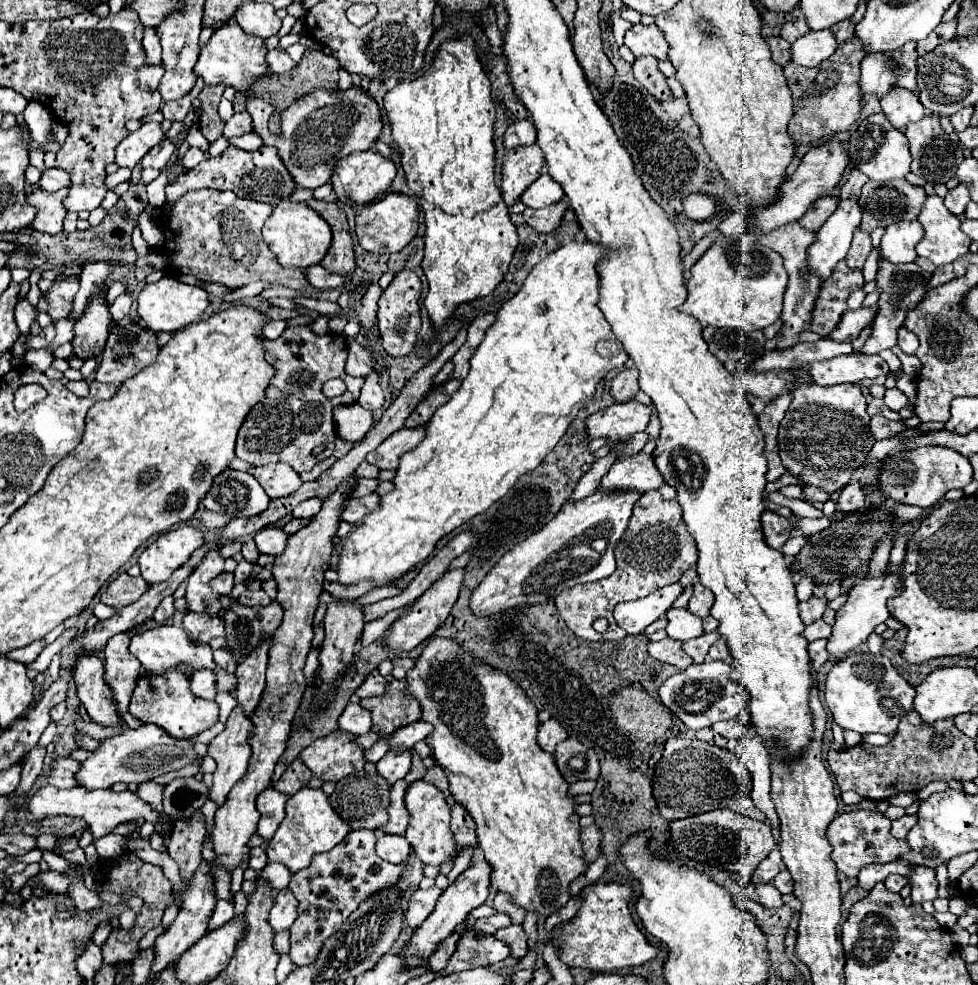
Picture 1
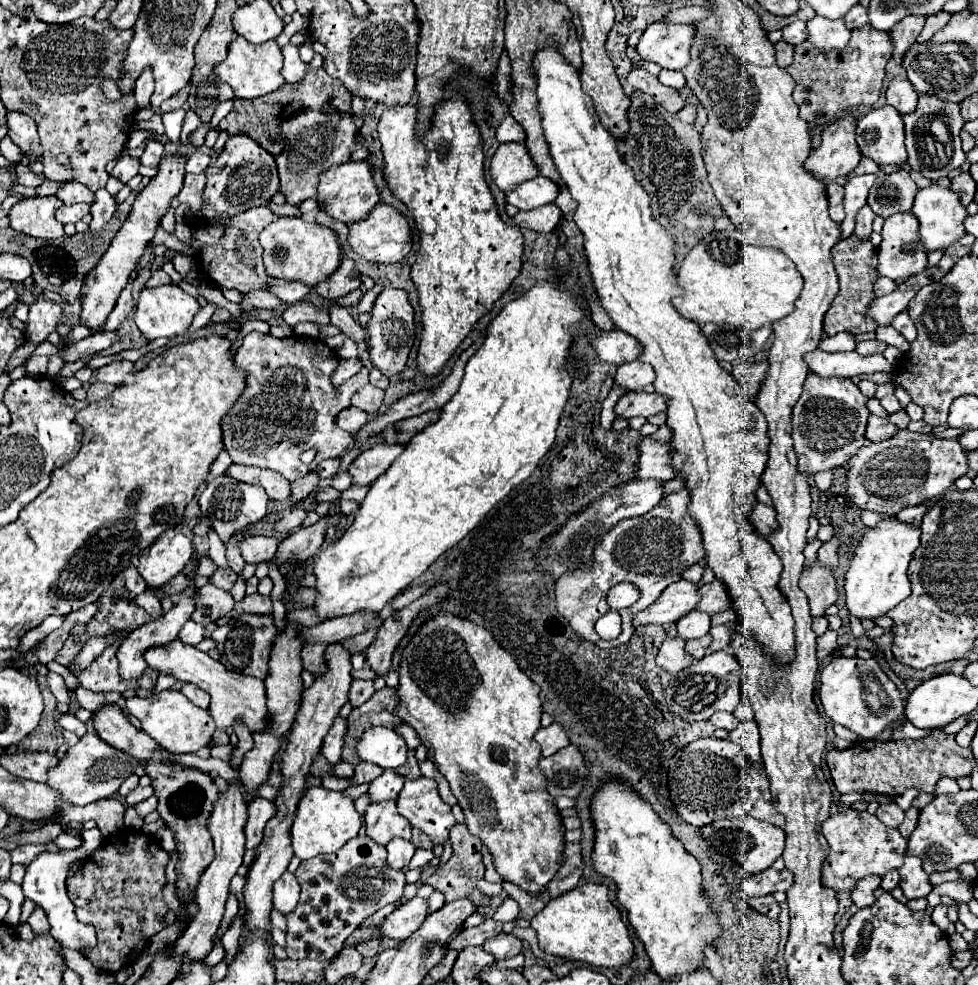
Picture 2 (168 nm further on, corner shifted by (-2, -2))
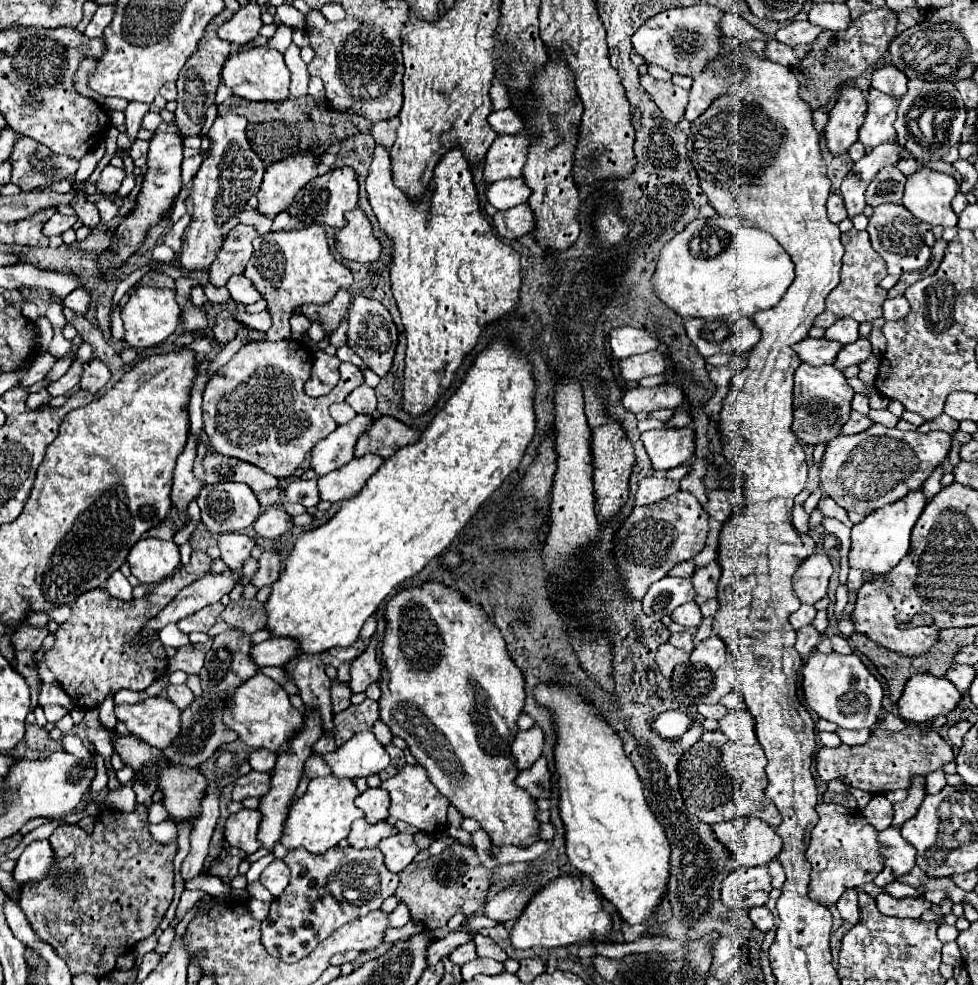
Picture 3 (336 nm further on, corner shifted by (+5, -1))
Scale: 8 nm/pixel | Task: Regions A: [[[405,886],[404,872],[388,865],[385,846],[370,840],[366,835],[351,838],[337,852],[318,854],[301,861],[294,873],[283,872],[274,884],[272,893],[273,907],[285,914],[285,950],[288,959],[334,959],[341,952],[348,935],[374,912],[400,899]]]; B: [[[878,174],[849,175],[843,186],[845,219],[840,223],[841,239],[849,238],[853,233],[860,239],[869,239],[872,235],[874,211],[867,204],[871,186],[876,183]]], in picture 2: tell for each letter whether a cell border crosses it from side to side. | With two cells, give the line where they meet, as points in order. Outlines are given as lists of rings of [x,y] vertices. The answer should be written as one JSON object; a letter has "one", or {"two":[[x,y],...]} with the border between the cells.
{"A":{"two":[[293,873],[300,886],[299,896],[293,909],[285,914]]},"B":{"two":[[866,204],[855,214],[854,232]]}}

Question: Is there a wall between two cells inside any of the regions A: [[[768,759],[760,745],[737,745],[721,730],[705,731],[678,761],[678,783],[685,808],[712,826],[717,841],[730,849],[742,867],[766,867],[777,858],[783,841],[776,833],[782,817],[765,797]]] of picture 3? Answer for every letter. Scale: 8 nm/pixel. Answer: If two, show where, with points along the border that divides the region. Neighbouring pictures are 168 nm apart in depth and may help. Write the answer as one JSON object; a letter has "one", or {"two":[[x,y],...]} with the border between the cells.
{"A":{"two":[[712,826],[717,822],[728,820],[734,816],[753,815],[764,820],[775,830]]}}

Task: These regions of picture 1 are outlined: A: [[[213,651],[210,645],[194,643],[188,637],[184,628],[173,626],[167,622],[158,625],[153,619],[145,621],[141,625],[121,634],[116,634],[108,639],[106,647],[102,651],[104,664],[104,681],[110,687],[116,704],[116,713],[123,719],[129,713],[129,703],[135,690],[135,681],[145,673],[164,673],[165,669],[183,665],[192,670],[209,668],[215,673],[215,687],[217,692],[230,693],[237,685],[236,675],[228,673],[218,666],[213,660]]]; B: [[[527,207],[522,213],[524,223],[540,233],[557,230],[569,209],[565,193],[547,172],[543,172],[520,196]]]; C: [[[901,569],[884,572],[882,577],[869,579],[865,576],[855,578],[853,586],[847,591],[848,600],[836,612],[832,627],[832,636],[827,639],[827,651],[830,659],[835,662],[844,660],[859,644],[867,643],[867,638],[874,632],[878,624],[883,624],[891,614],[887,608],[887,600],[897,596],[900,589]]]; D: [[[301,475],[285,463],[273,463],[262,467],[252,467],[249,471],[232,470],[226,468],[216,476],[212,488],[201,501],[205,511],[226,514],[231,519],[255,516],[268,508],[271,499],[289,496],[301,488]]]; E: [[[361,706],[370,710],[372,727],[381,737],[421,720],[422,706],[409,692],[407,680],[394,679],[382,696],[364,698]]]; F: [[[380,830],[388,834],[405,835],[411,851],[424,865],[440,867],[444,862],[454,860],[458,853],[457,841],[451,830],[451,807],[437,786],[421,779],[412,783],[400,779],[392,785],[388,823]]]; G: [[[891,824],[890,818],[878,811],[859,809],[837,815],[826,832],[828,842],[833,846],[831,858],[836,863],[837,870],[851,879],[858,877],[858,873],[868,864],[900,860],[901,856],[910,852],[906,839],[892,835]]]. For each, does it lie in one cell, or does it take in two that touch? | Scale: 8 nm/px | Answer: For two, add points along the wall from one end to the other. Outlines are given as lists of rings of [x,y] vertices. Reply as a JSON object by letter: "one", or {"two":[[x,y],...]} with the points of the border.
{"A":{"two":[[158,625],[136,632],[129,640],[128,650],[141,664],[144,671]]},"B":{"two":[[564,199],[562,198],[541,208],[527,207]]},"C":"one","D":{"two":[[249,471],[260,485],[271,498]]},"E":"one","F":{"two":[[411,783],[407,787],[404,797],[405,807],[409,813],[405,834]]},"G":"one"}

